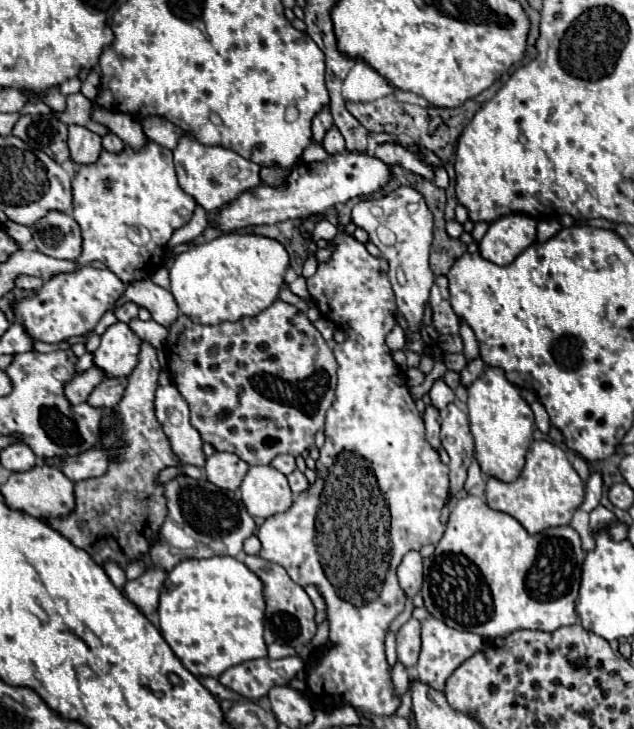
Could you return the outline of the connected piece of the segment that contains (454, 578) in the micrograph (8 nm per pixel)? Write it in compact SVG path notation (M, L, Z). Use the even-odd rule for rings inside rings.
M467 496L451 506L449 522L435 554L423 560L425 582L421 594L429 614L455 630L467 630L491 640L503 638L515 630L553 632L579 622L575 602L579 596L583 560L585 550L581 548L581 538L571 526L529 534L513 516L491 510L483 498Z

